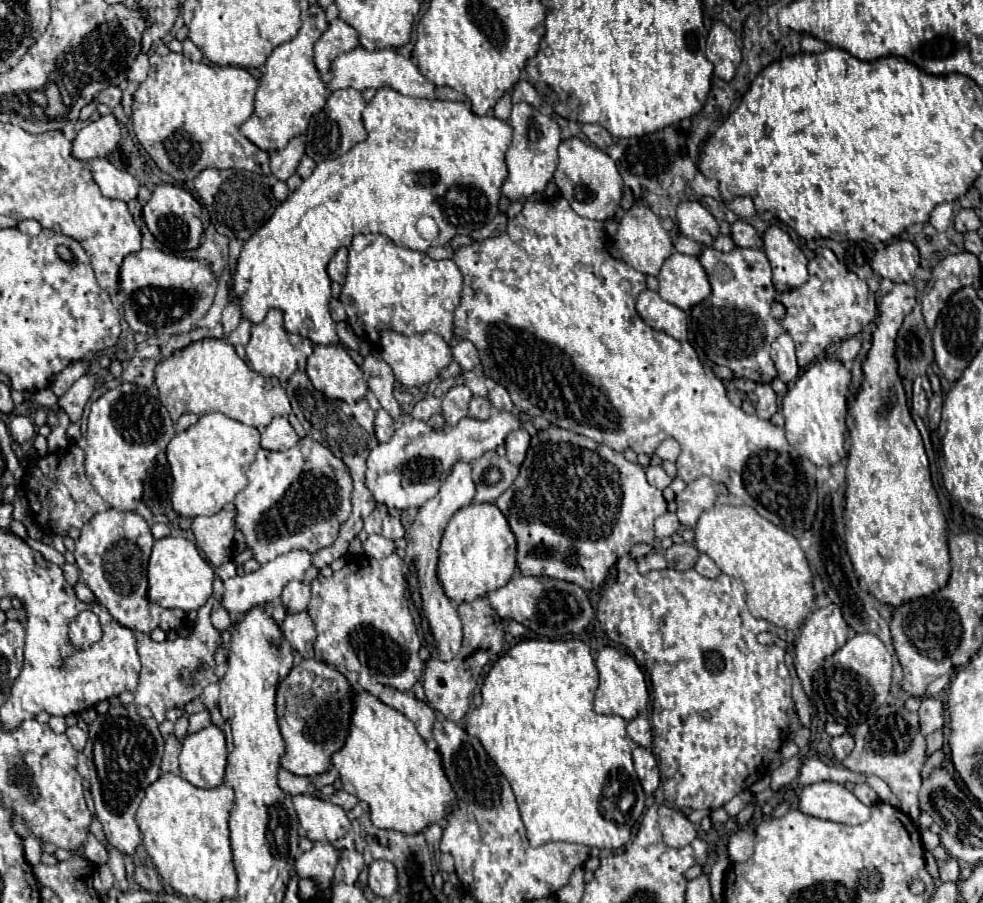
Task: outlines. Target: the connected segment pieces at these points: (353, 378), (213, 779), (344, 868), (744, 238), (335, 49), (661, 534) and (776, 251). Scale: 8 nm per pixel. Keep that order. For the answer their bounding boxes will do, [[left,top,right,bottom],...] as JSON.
[[306,342,368,404],[180,724,226,788],[334,850,364,884],[730,220,762,248],[314,18,358,74],[654,512,680,538],[764,226,808,292]]

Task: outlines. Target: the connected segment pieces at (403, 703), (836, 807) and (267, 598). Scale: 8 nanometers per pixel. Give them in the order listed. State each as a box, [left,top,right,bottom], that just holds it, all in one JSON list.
[[380,686,436,740],[798,782,870,824],[222,550,312,614]]

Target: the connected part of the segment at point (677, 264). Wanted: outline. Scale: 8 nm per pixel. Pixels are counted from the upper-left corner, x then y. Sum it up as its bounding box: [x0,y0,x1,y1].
[658,252,710,310]

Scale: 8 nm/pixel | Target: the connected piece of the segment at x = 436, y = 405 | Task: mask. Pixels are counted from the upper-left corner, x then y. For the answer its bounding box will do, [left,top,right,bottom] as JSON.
[410,396,442,422]

